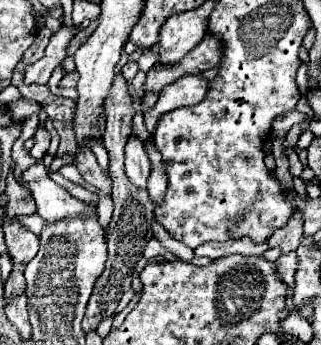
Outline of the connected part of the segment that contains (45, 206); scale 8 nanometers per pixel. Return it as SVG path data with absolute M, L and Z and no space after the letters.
M43 159L23 173L23 181L29 183L33 199L37 203L37 215L41 215L45 221L61 221L63 217L87 217L91 213L97 213L93 205L75 199L61 185L57 185L49 177Z

